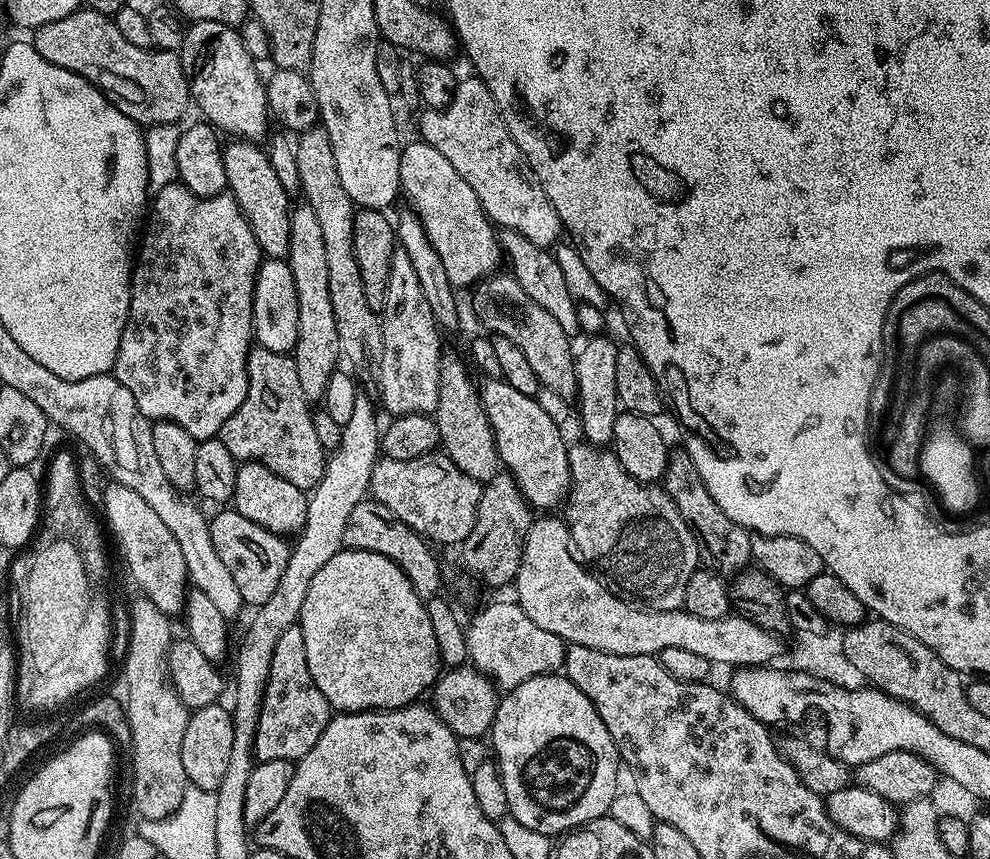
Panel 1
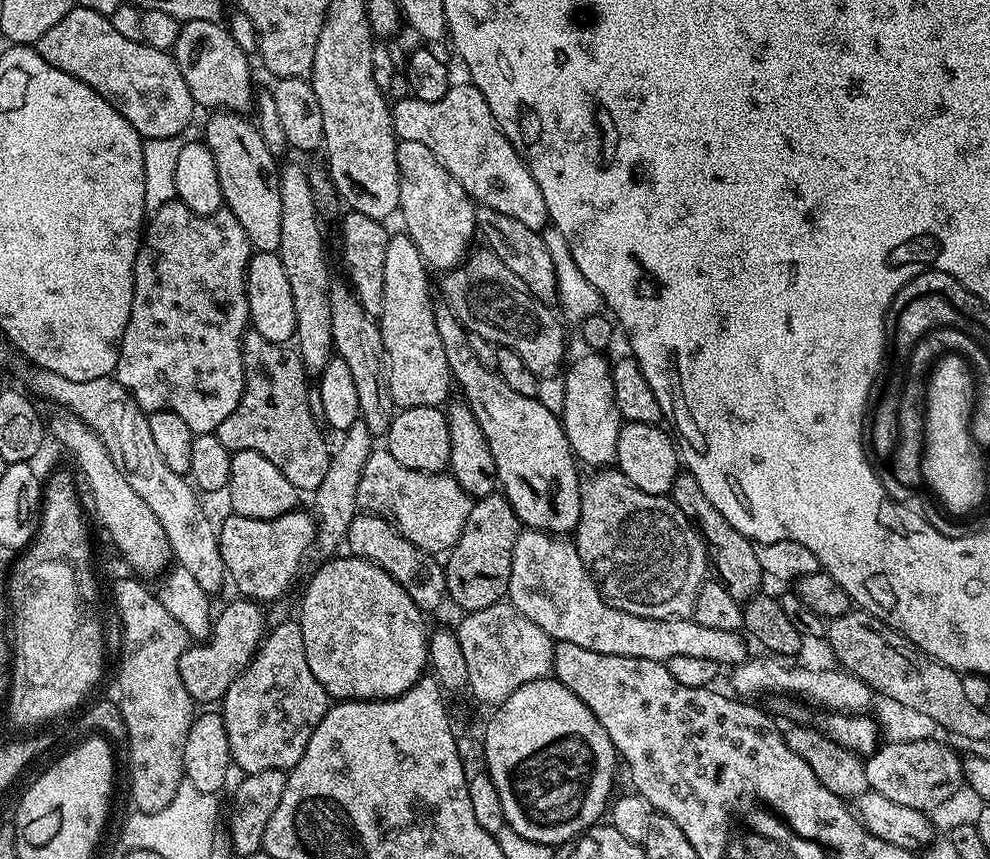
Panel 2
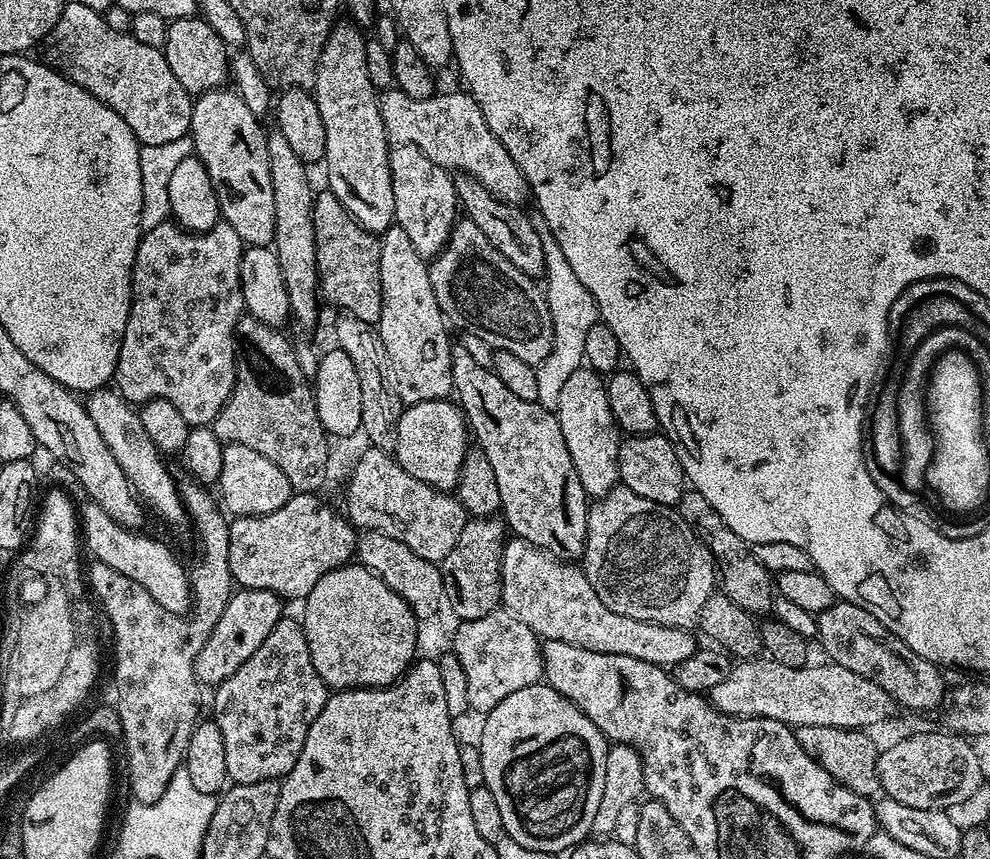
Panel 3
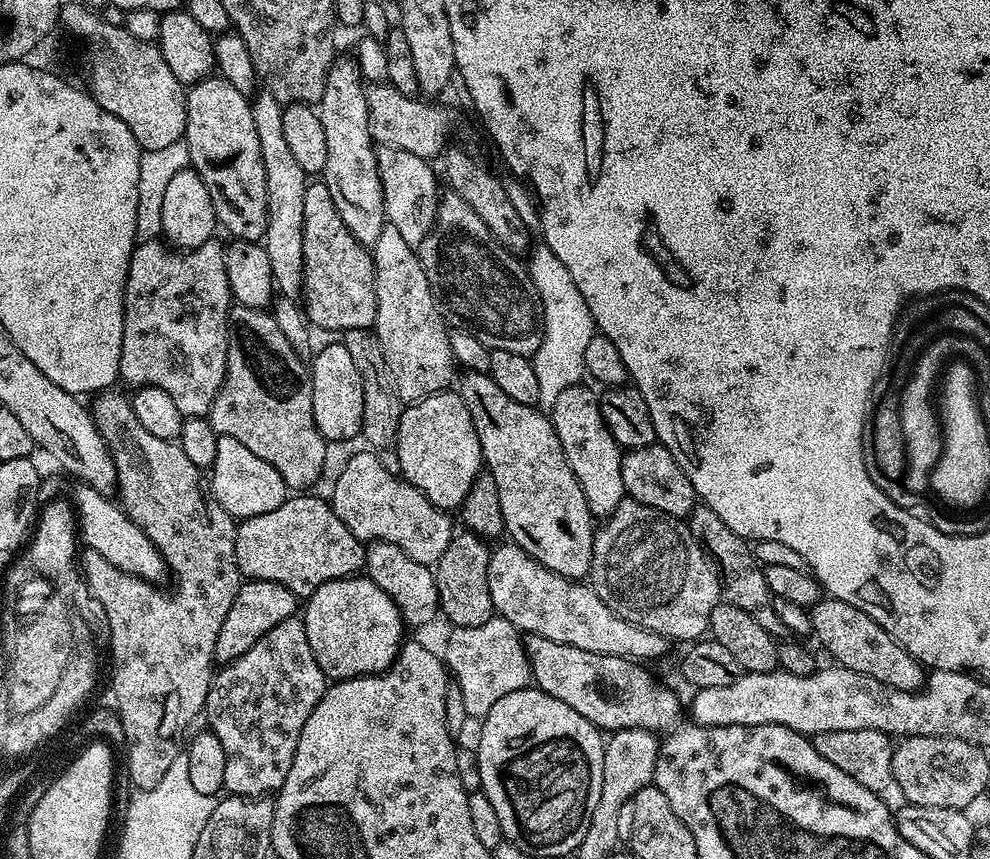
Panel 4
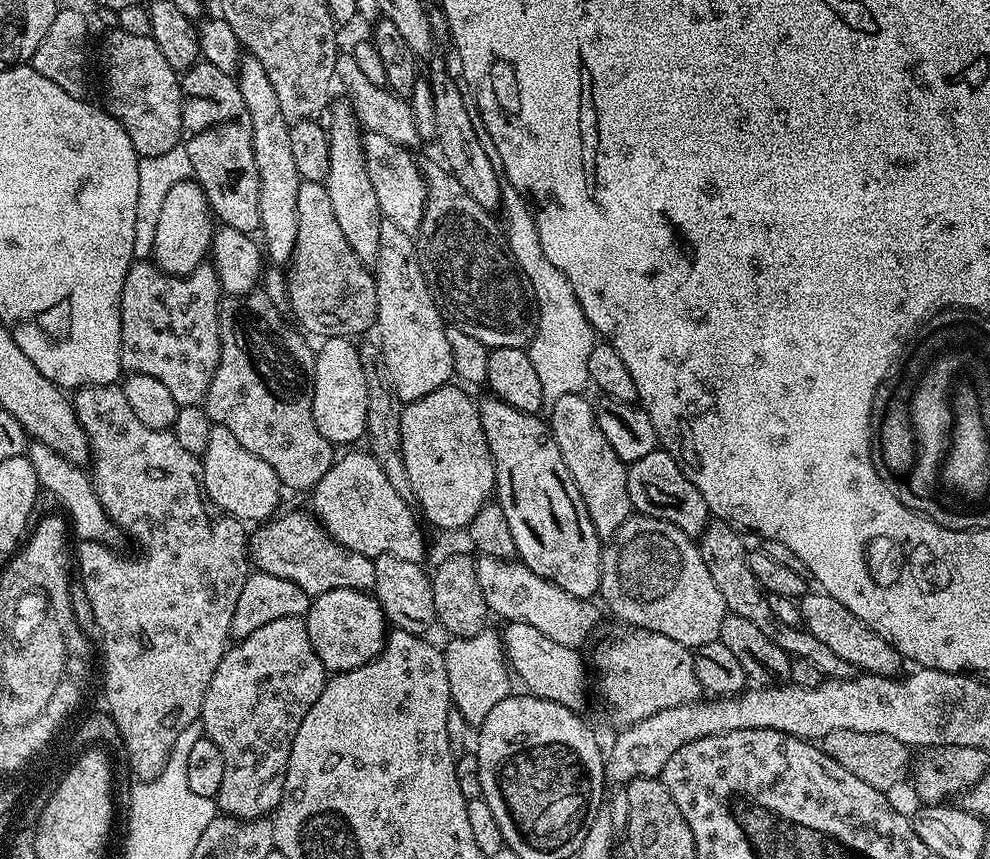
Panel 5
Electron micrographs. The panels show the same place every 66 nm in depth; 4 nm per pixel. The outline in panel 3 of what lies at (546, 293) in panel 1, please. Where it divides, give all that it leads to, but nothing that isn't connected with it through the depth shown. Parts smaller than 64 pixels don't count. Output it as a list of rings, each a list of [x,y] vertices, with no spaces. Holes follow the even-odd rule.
[[[460,174],[455,177],[455,181],[456,199],[463,215],[472,220],[474,226],[478,226],[478,230],[482,230],[482,234],[486,234],[486,238],[490,238],[494,246],[498,246],[498,251],[512,265],[518,266],[518,270],[533,278],[543,277],[542,238],[538,238],[538,230],[534,230],[532,216],[524,213],[523,207],[494,198],[494,194],[490,194],[490,190],[486,190],[486,186],[482,186],[482,182],[474,178]]]

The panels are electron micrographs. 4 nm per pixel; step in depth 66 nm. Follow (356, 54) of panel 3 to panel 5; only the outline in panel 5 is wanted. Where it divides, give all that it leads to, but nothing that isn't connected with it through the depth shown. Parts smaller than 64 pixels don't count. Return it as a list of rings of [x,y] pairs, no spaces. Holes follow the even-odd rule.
[[[344,98],[338,100],[331,105],[330,115],[326,120],[330,142],[330,174],[326,181],[328,193],[330,202],[334,205],[334,215],[338,218],[338,226],[342,226],[346,242],[350,242],[350,250],[358,254],[362,263],[372,266],[378,258],[382,213],[378,206],[378,198],[374,194],[374,186],[370,183],[370,174],[366,170],[362,129],[351,103]]]

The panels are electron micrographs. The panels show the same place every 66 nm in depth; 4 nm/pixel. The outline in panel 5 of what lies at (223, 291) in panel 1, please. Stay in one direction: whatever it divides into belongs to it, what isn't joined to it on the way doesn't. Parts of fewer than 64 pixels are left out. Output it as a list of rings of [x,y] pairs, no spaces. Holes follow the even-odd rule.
[[[134,262],[120,299],[120,367],[125,373],[150,374],[170,390],[178,405],[203,404],[220,361],[220,279],[211,263],[199,264],[189,276],[168,276],[152,262]]]

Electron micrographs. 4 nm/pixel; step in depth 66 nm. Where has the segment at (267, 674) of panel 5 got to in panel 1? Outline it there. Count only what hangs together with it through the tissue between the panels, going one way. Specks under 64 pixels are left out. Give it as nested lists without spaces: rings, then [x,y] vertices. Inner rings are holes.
[[[294,623],[290,630],[282,630],[282,636],[274,646],[256,735],[252,738],[253,757],[259,762],[301,760],[318,742],[333,715],[333,708],[326,702],[322,690],[318,690],[310,674],[310,666],[306,662],[306,638],[302,638],[299,623]]]

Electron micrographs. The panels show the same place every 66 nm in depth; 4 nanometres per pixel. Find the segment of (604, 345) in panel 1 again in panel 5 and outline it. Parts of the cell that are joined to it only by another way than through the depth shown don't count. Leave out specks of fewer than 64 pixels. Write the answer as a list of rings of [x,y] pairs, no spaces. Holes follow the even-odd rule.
[[[579,392],[562,394],[562,398],[550,405],[550,427],[553,438],[558,442],[558,450],[562,450],[562,462],[566,462],[566,470],[570,470],[574,486],[578,486],[578,494],[582,494],[582,502],[586,502],[586,514],[590,514],[590,522],[594,522],[594,530],[601,541],[607,542],[616,535],[622,522],[633,515],[634,509],[626,486],[628,469],[618,454],[614,454],[614,446],[606,442],[606,434],[602,434],[598,426],[593,401],[586,397]]]

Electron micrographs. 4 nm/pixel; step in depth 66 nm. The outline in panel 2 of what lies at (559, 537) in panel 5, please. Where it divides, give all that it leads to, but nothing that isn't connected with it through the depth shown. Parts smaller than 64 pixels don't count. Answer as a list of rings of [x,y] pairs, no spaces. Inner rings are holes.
[[[443,302],[433,303],[434,322],[438,326],[438,335],[442,338],[442,347],[446,350],[446,362],[452,371],[455,387],[460,388],[463,403],[478,418],[478,426],[482,426],[482,434],[486,434],[486,442],[490,446],[490,454],[494,454],[494,466],[498,488],[510,502],[514,514],[519,518],[525,529],[537,532],[550,532],[554,536],[563,537],[575,533],[580,513],[580,485],[582,483],[581,469],[576,456],[572,452],[570,442],[564,433],[564,425],[557,413],[546,410],[542,402],[535,396],[517,394],[511,386],[502,382],[495,368],[488,368],[478,362],[478,354],[470,346],[468,329],[458,322],[454,310]]]

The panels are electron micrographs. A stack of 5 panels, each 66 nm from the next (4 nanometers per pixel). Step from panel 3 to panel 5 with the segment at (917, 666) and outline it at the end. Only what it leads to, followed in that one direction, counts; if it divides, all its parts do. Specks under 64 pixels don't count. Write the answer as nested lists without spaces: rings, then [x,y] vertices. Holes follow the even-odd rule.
[[[809,590],[799,597],[800,605],[800,624],[815,638],[818,642],[823,642],[832,653],[838,654],[842,662],[850,662],[861,673],[870,676],[891,676],[895,677],[896,672],[902,665],[902,657],[886,638],[874,634],[861,622],[838,598],[829,596],[823,590]]]

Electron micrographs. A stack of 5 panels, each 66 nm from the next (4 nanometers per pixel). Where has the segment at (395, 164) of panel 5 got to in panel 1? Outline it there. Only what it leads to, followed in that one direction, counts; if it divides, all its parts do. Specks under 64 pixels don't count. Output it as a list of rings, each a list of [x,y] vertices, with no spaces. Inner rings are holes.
[[[413,139],[413,144],[405,143],[400,149],[400,187],[403,195],[408,195],[411,211],[416,213],[417,220],[424,228],[424,235],[428,237],[429,244],[436,252],[437,258],[442,262],[450,282],[457,289],[475,286],[482,280],[497,271],[496,268],[502,264],[502,253],[500,250],[500,238],[497,229],[494,227],[488,215],[482,210],[482,202],[478,202],[478,194],[470,190],[470,182],[450,166],[449,160],[438,154],[434,146],[425,144],[423,140]]]

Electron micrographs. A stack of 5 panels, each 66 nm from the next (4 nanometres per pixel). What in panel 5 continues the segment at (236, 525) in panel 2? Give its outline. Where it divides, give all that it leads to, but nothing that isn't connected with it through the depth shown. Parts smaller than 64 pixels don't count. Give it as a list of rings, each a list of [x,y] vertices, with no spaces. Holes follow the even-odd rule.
[[[311,511],[279,516],[261,523],[257,527],[260,529],[251,533],[250,560],[259,571],[287,578],[294,582],[294,586],[302,586],[310,598],[326,594],[326,590],[373,591],[376,565],[373,557],[363,556],[339,544]]]

